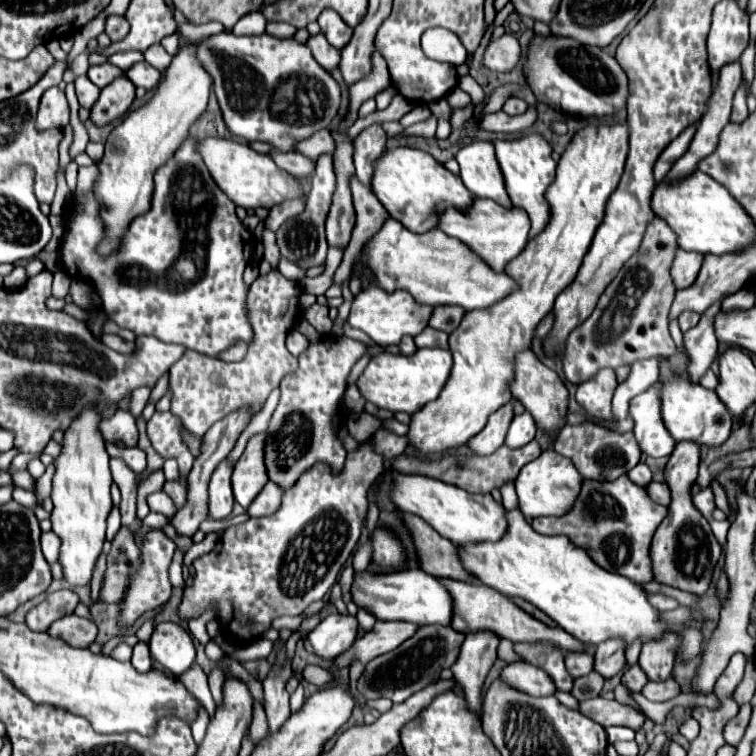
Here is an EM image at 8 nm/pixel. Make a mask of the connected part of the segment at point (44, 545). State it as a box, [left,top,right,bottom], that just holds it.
[41,531,61,563]

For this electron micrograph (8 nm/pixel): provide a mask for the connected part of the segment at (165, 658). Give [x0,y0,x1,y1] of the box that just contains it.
[149,623,195,677]

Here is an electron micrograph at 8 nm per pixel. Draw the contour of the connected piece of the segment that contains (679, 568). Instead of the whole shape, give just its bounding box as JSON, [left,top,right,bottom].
[651,441,721,595]

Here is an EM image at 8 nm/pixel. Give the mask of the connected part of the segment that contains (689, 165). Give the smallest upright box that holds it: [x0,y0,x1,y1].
[667,63,741,181]

